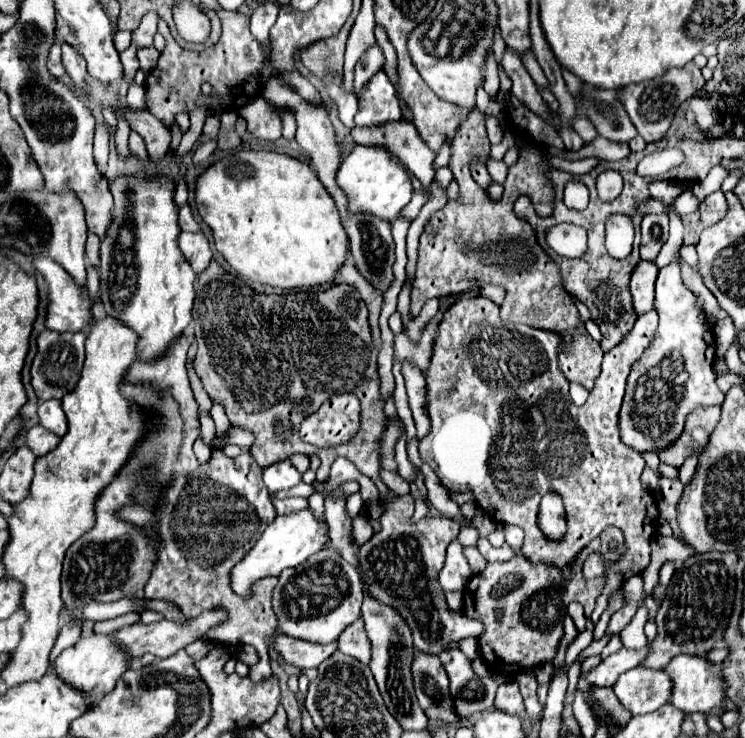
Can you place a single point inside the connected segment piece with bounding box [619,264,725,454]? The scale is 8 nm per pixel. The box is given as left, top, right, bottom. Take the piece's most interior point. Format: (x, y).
(674, 376)

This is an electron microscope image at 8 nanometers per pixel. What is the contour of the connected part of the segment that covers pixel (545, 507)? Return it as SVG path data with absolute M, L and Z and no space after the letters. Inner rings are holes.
M547 494L541 500L541 510L539 510L539 526L549 536L551 540L557 540L565 532L565 510L563 502L557 494Z

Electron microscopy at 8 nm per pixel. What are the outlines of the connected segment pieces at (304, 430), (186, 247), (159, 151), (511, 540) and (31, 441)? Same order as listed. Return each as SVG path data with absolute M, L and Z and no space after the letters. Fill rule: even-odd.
M351 394L331 396L317 412L301 422L301 440L323 446L335 446L353 438L359 430L359 400Z
M181 232L179 248L197 274L201 274L209 266L209 260L213 254L211 254L207 236L203 232L197 232L197 234L195 232Z
M125 106L125 118L131 124L131 130L139 132L145 140L147 152L151 158L161 160L171 144L171 128L167 128L163 122L159 122L151 112L131 112L129 106Z
M501 524L499 528L503 530L507 544L517 548L517 554L519 554L521 552L521 544L523 544L523 530L519 526L511 526L511 524Z
M33 426L27 434L25 434L25 444L33 450L33 454L35 456L45 456L45 454L49 454L51 450L55 450L57 448L57 444L59 444L59 436L55 436L53 432L49 432L49 430L45 430L43 426Z

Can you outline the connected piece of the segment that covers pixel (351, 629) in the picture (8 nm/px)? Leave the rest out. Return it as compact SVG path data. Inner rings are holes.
M363 620L353 622L345 628L345 632L339 636L339 650L347 656L357 658L363 664L369 664L371 660L371 642L367 640Z

